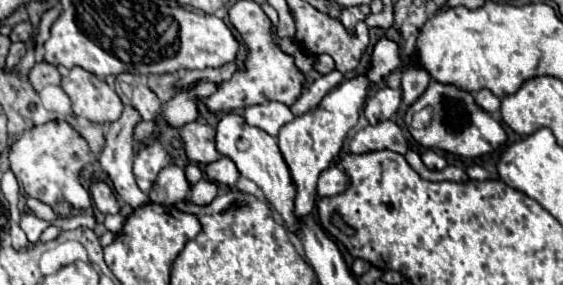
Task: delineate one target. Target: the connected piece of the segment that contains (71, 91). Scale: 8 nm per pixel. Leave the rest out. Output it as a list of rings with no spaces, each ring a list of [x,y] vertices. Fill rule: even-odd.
[[[73,67],[67,77],[61,79],[63,91],[71,99],[73,113],[95,123],[111,123],[119,119],[123,103],[119,95],[93,73]]]

